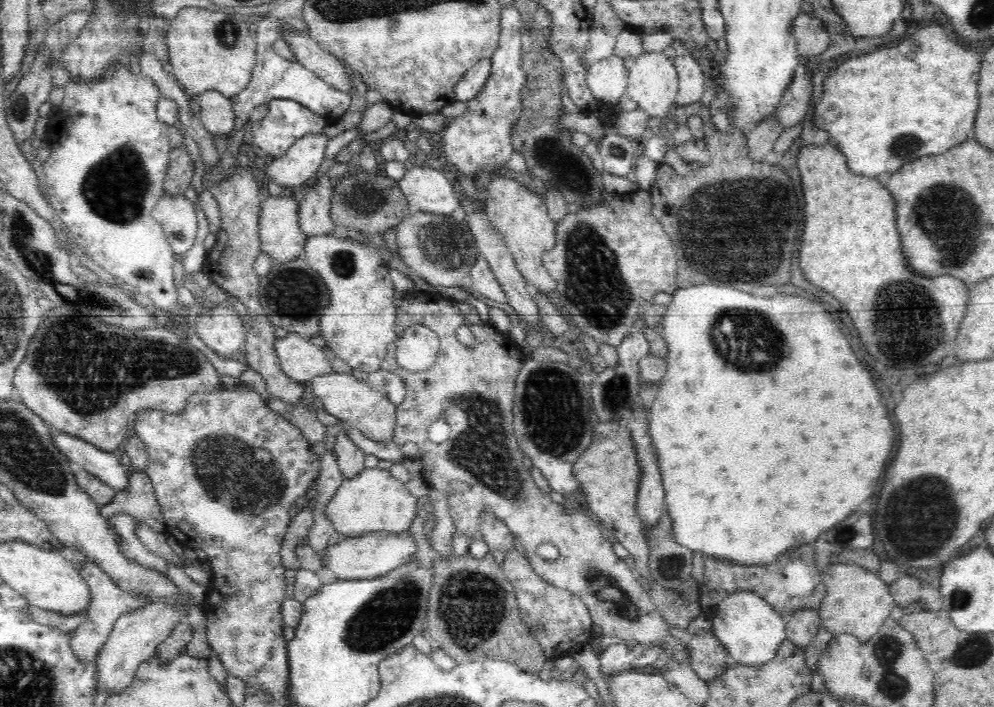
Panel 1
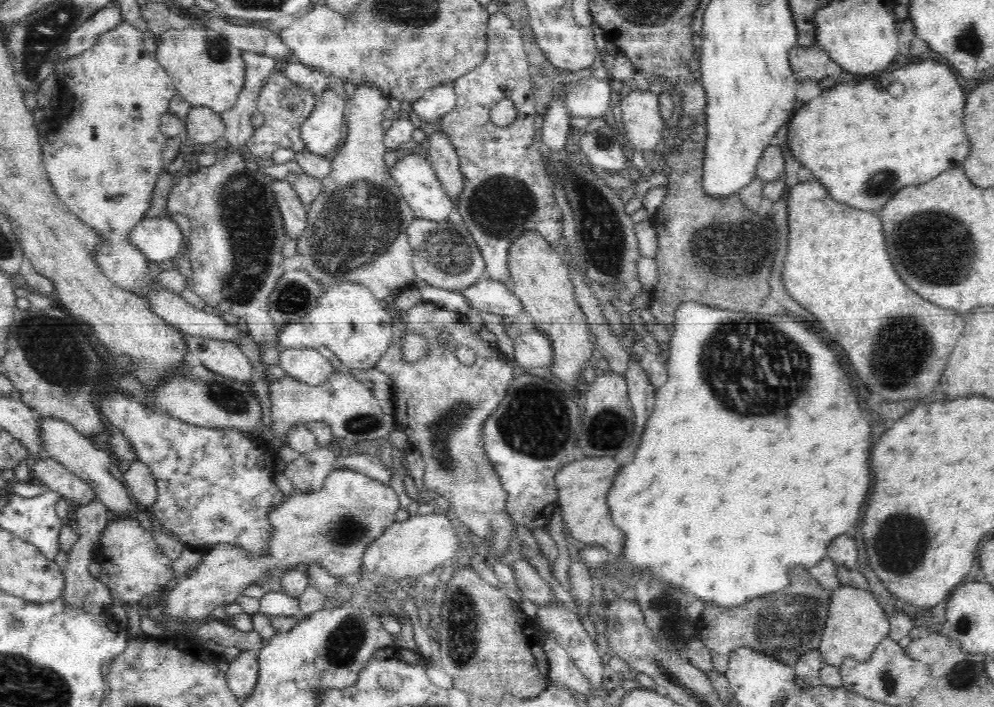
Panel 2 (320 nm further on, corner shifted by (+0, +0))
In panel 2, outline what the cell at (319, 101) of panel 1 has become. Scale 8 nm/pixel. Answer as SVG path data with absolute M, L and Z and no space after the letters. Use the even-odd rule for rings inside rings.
M288 58L288 64L280 69L288 79L298 87L312 91L314 96L322 94L329 86L329 75L312 66L306 66L294 58Z

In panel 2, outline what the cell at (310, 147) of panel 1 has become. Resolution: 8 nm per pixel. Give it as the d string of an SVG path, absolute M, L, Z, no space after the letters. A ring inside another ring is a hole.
M328 87L322 94L316 96L314 110L310 113L306 122L302 124L300 130L307 151L328 157L328 154L334 148L338 148L338 144L342 140L342 128L344 128L344 105L344 99L340 97L340 93L335 88L330 89Z

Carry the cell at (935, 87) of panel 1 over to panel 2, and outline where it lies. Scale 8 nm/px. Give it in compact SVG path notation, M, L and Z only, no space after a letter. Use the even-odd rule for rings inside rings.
M926 59L896 72L860 75L856 84L837 84L822 91L792 116L787 146L793 157L810 169L813 180L826 187L832 200L856 210L878 213L898 190L927 184L938 174L963 166L971 151L963 123L967 99L954 74L939 61Z

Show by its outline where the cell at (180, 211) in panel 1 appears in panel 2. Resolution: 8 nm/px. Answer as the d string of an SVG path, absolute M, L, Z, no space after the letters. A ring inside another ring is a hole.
M172 218L142 219L129 232L127 241L133 244L152 263L161 263L179 256L184 250L183 235Z

